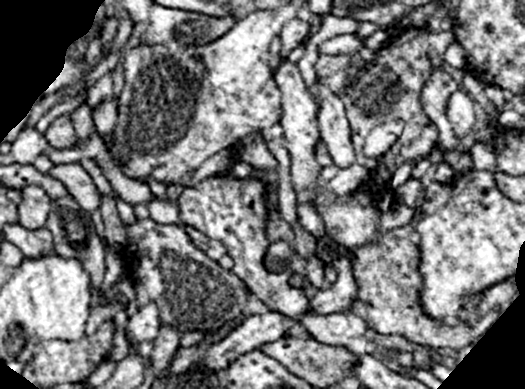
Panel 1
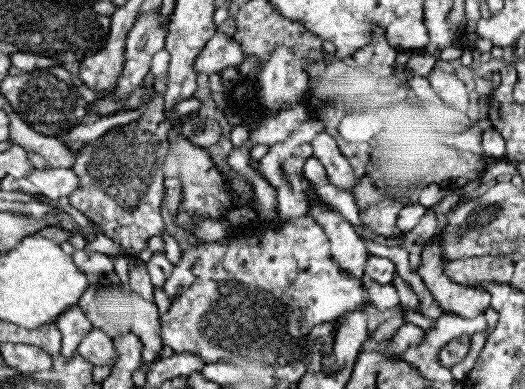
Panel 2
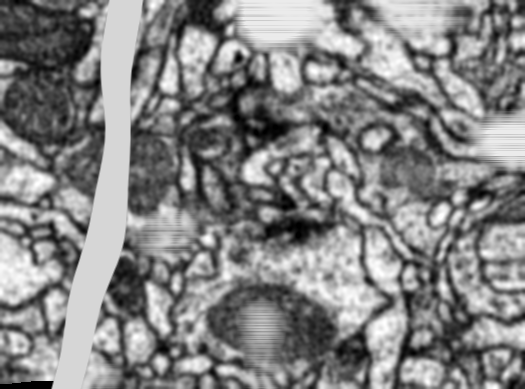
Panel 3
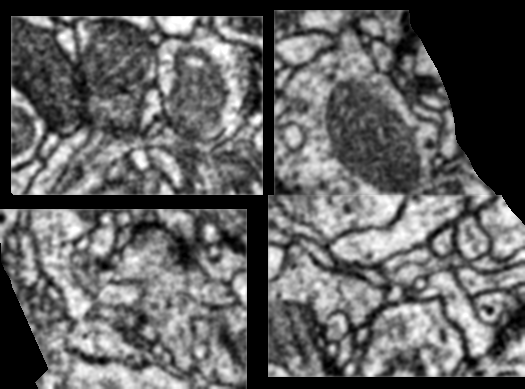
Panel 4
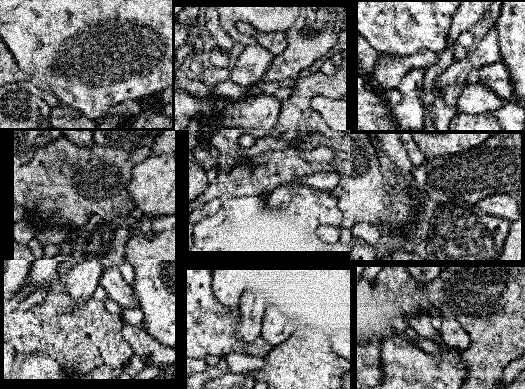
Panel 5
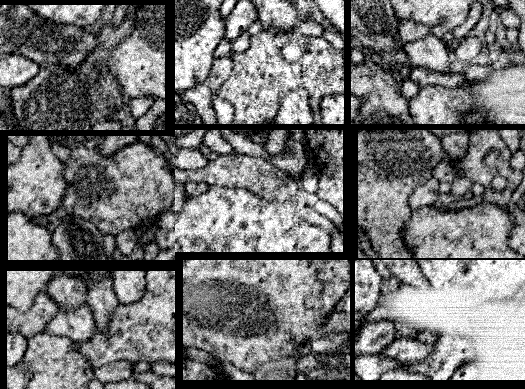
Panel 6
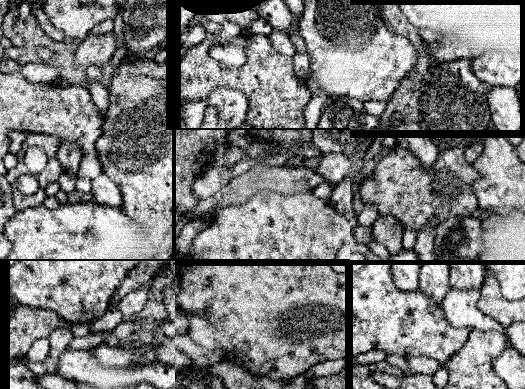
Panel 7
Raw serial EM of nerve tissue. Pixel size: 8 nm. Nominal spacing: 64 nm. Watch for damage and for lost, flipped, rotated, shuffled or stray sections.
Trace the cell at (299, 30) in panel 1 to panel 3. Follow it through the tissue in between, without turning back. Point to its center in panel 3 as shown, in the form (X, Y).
(410, 281)

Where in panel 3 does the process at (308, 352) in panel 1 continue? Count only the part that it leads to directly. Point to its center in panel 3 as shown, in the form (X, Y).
(141, 88)

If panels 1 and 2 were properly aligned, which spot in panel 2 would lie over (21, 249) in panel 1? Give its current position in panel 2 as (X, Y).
(64, 340)

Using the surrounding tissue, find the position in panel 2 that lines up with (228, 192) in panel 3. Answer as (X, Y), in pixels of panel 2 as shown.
(211, 180)

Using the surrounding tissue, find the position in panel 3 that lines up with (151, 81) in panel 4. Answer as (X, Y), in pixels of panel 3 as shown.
(77, 128)

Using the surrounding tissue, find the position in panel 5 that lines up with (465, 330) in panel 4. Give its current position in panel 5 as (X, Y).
(401, 60)

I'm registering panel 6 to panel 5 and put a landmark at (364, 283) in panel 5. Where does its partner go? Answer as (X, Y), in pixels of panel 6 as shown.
(515, 150)

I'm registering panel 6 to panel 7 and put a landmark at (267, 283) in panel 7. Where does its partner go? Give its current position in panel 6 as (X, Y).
(258, 267)

